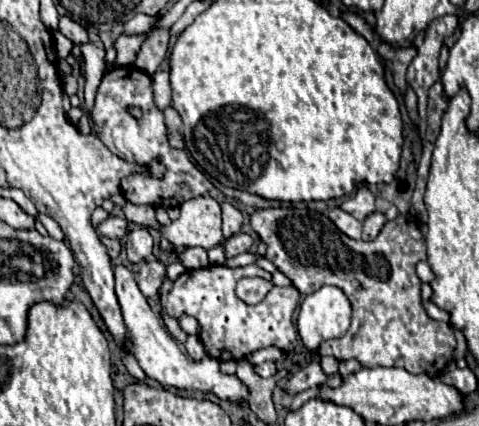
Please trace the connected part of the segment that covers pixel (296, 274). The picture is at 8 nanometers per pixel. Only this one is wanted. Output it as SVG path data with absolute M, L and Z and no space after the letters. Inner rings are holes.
M289 206L289 208L261 208L251 214L251 226L259 234L259 238L267 244L265 258L271 260L289 280L291 284L301 292L301 296L307 296L315 290L319 290L325 284L339 286L351 306L353 306L353 320L351 328L345 336L335 340L325 340L317 348L317 354L333 356L337 360L359 360L363 368L377 368L377 366L393 366L393 368L405 368L411 374L427 374L427 376L439 376L445 366L451 362L451 354L455 350L455 336L453 328L447 322L439 322L427 316L423 300L421 300L421 280L415 274L415 264L419 260L427 260L425 252L425 236L421 232L421 226L409 218L395 218L393 222L387 222L377 240L371 242L351 242L345 240L341 232L337 232L337 226L321 212L309 208L309 206Z

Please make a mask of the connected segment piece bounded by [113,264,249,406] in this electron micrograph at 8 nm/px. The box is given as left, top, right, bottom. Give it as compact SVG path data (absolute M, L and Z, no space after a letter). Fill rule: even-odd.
M113 266L115 270L115 294L121 304L125 326L133 338L133 356L137 358L139 366L145 370L145 374L153 380L157 380L165 388L177 388L177 390L191 390L191 392L203 392L203 394L215 394L219 400L227 400L233 404L247 404L249 402L249 388L237 378L237 374L225 374L219 370L219 360L207 356L201 362L191 362L177 342L171 338L169 330L163 326L163 322L153 314L151 306L147 304L147 298L141 294L135 274L123 266Z

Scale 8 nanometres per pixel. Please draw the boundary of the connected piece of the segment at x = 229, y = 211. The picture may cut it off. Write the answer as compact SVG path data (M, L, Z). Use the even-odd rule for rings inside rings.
M223 202L223 204L221 204L221 210L222 233L225 238L229 238L229 236L233 236L233 234L237 234L237 232L241 230L243 216L241 216L241 212L239 212L233 204L229 204L229 202Z

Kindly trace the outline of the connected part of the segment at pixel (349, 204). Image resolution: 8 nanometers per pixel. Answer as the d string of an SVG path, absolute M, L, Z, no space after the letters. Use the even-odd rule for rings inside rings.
M363 186L357 190L355 196L347 198L343 204L341 204L341 210L349 212L351 216L355 216L357 220L365 220L369 214L375 212L375 196Z

